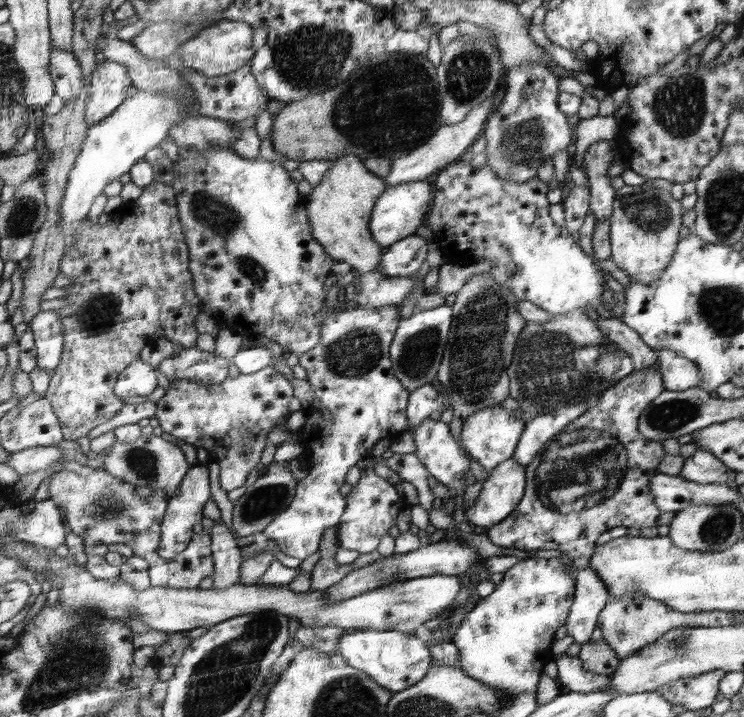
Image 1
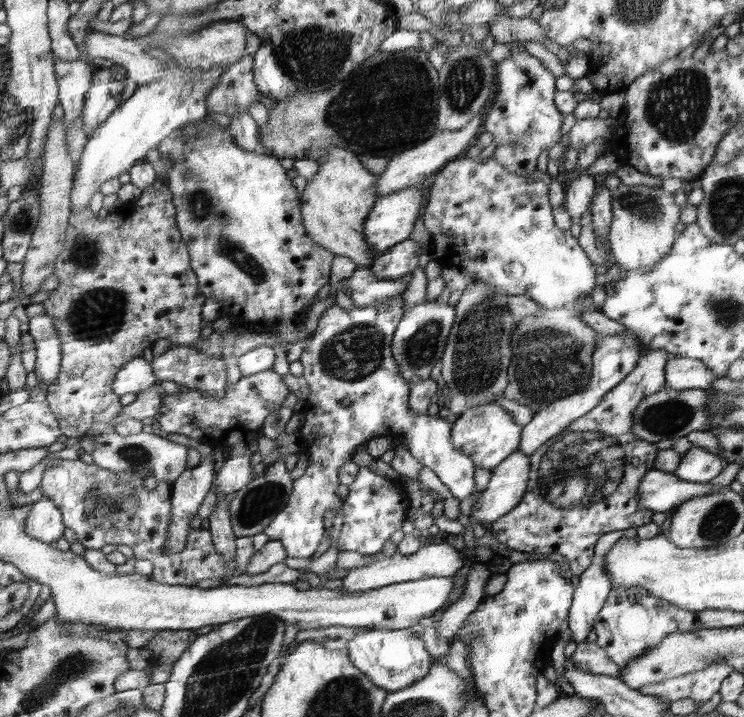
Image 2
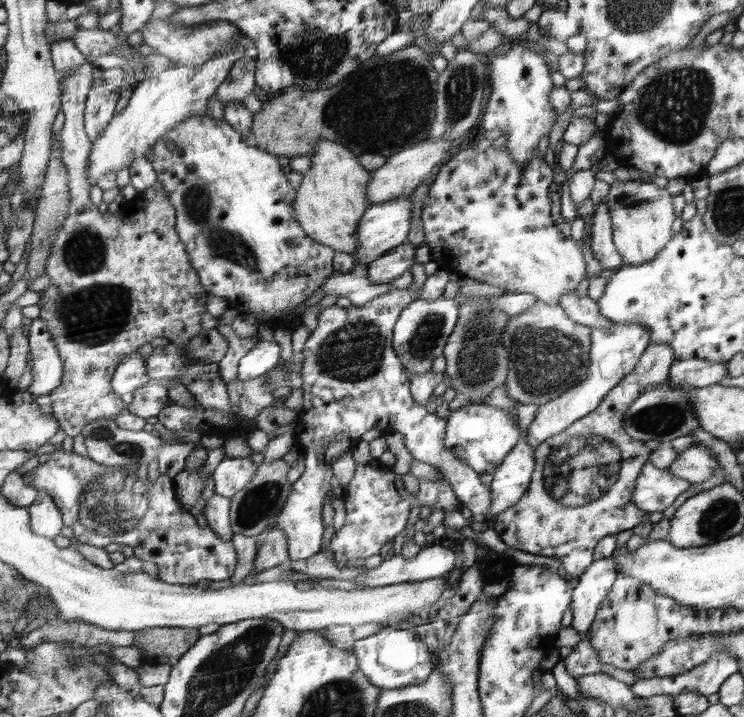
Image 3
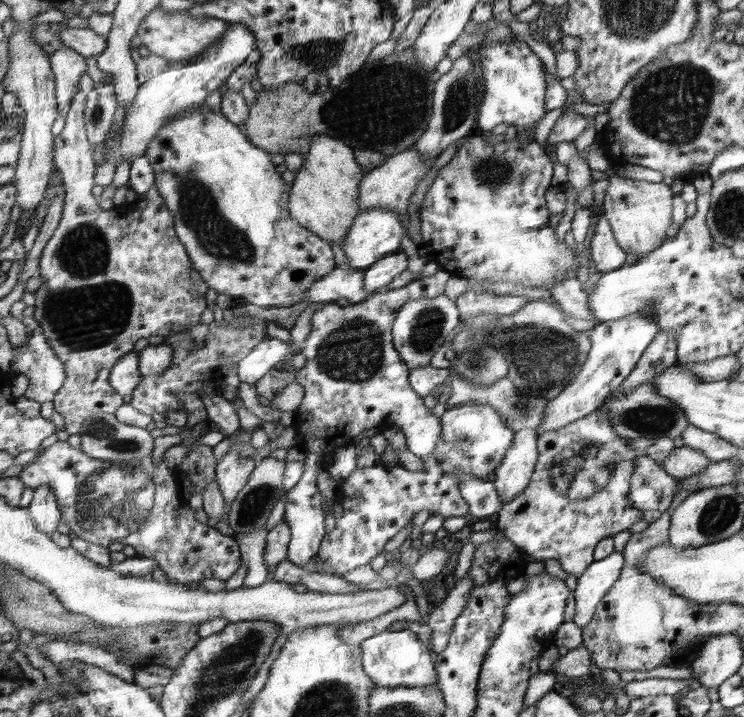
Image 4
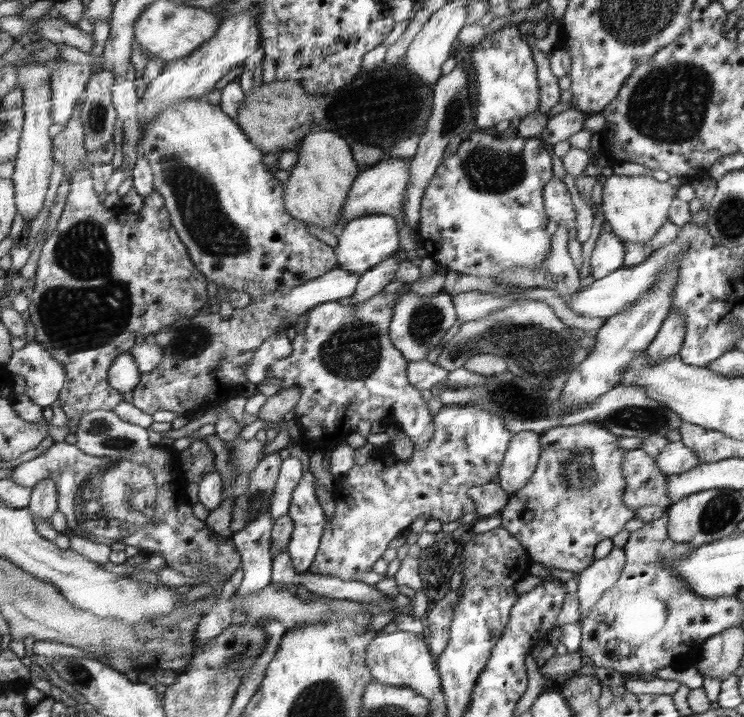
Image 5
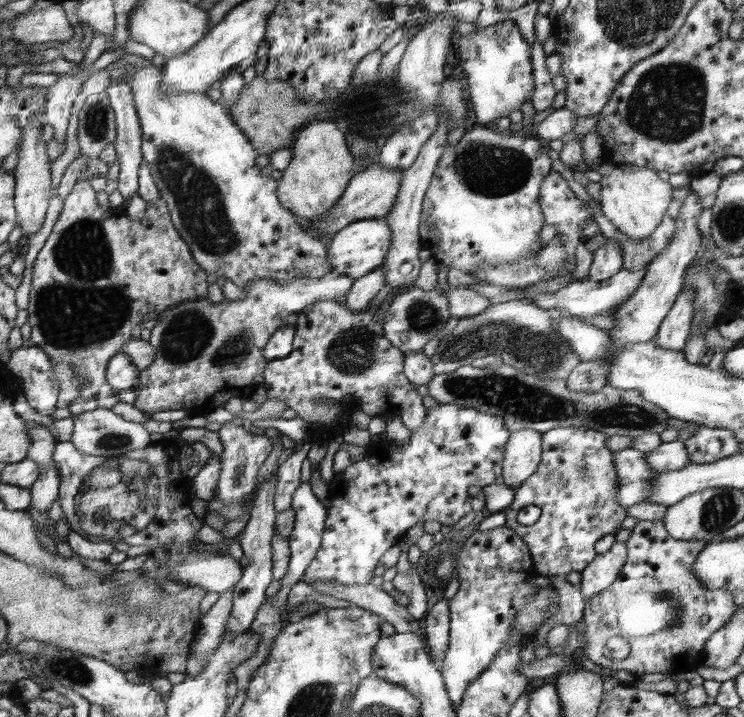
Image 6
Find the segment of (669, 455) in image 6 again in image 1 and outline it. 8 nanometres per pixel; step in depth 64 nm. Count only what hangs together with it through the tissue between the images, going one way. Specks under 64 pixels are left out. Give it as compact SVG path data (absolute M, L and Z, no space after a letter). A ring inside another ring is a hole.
M697 448L692 457L684 461L681 476L697 484L725 484L726 469L727 465L714 453Z

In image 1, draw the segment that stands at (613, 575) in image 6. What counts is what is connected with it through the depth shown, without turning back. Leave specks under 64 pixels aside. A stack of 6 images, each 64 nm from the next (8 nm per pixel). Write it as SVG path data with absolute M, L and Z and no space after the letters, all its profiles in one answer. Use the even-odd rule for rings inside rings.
M586 568L575 573L575 603L572 604L566 629L574 643L584 645L591 641L592 632L598 625L599 614L607 606L610 593L595 570Z

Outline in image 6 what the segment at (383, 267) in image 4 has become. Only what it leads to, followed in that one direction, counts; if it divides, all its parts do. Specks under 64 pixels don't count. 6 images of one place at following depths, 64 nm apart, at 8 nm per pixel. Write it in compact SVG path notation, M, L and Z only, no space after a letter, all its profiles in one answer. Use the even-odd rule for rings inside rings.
M382 265L380 268L376 268L374 272L362 276L362 278L355 279L350 290L345 293L346 302L344 302L344 304L346 304L346 308L350 308L352 312L358 314L360 310L364 310L366 306L369 306L373 297L377 295L385 285L386 280L384 280Z

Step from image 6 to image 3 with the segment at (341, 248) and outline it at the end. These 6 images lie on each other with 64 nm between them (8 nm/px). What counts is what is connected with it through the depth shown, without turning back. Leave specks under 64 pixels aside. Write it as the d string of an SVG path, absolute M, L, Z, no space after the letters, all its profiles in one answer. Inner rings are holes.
M410 195L406 198L394 198L388 202L371 204L364 211L364 216L360 219L359 226L356 227L356 247L354 247L353 256L356 265L374 262L394 248L400 247L400 244L408 242L413 208L409 197Z

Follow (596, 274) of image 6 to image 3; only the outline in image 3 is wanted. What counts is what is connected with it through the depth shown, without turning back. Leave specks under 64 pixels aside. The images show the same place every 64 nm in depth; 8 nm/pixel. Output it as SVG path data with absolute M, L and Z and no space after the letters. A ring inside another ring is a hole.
M603 198L594 210L591 227L591 250L605 273L622 266L622 255L618 255L618 249L612 240L612 220L606 198Z

